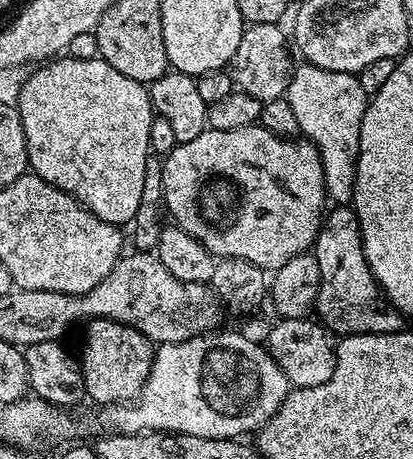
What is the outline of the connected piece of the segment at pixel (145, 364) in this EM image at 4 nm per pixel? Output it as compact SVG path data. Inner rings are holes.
M89 320L84 332L84 356L79 357L80 367L84 374L84 391L87 399L92 399L96 406L106 404L126 404L139 396L142 386L152 369L154 345L138 330L113 320Z

